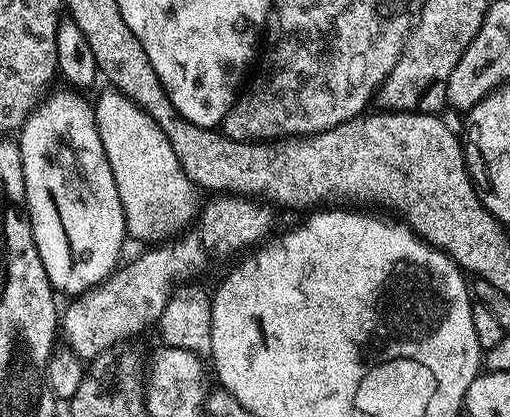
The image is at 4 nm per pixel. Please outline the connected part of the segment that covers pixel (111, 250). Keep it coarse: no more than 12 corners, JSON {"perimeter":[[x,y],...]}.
{"perimeter":[[50,92],[19,130],[58,294],[118,268],[123,203],[94,106]]}

